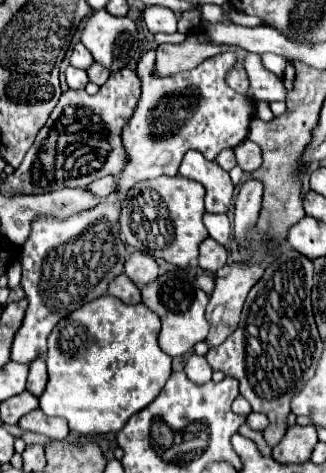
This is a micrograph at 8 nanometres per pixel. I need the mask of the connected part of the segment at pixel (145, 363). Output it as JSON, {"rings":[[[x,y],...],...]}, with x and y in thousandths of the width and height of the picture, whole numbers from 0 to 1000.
{"rings":[[[310,626],[181,677],[150,710],[150,808],[120,841],[144,879],[187,879],[242,918],[365,913],[383,892],[463,854],[525,791],[525,753],[488,740],[488,668],[445,643],[383,643]]]}

